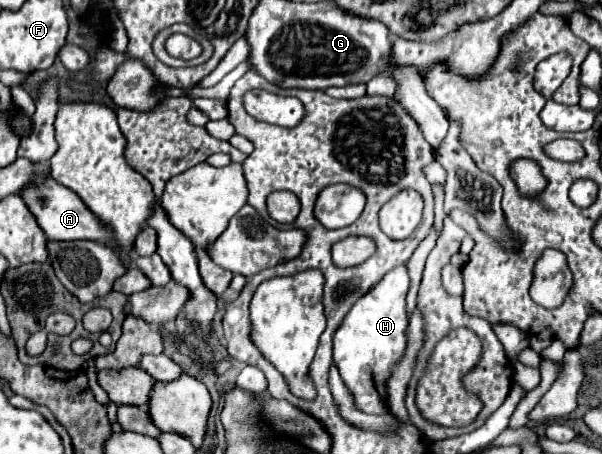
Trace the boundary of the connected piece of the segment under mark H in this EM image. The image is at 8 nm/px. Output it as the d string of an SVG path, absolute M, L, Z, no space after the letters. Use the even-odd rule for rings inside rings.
M396 266L380 280L380 284L376 284L376 288L372 288L352 306L334 334L334 362L344 386L352 392L354 404L360 412L376 414L378 396L386 402L388 378L392 376L392 368L404 358L408 346L408 286L410 278L406 266Z

